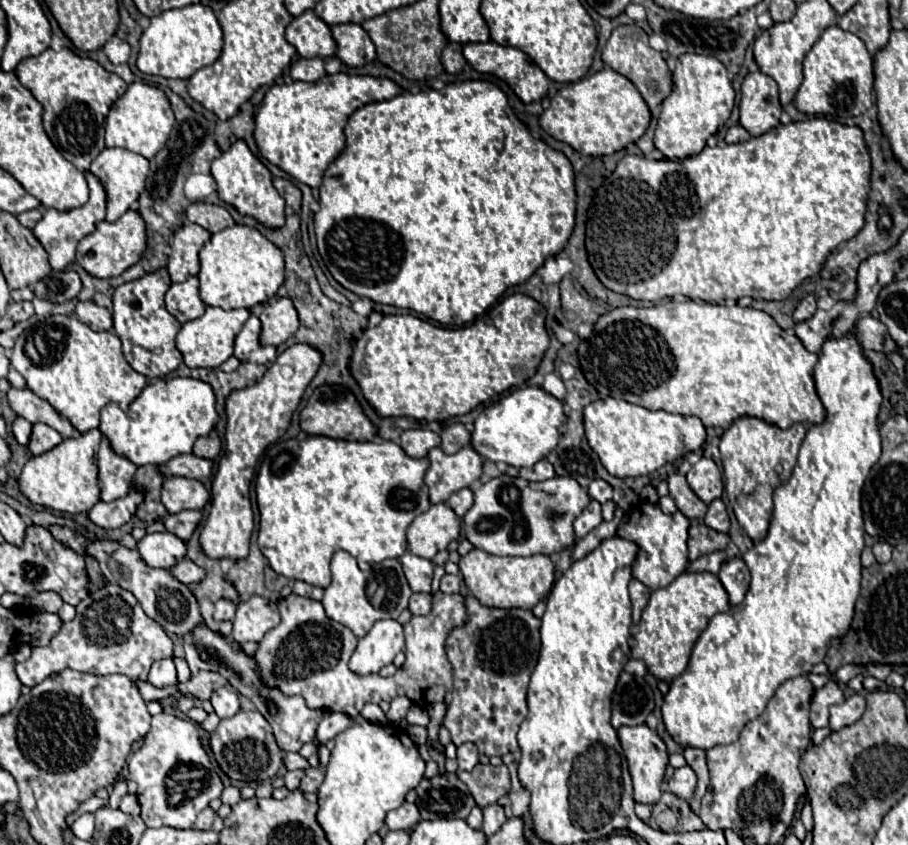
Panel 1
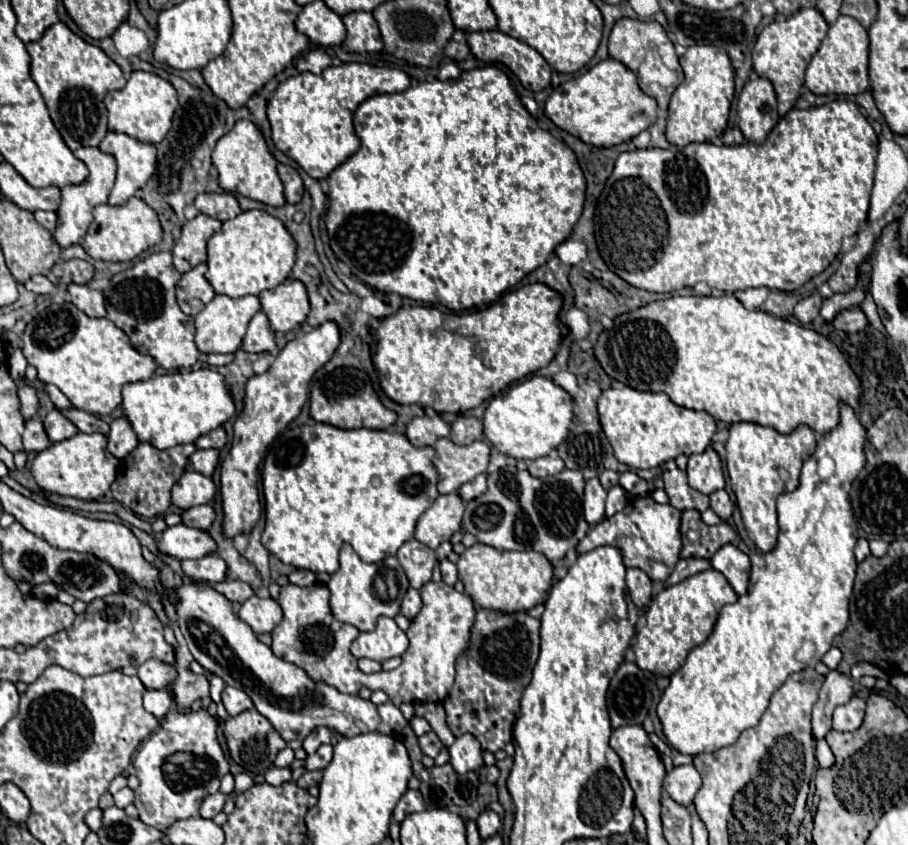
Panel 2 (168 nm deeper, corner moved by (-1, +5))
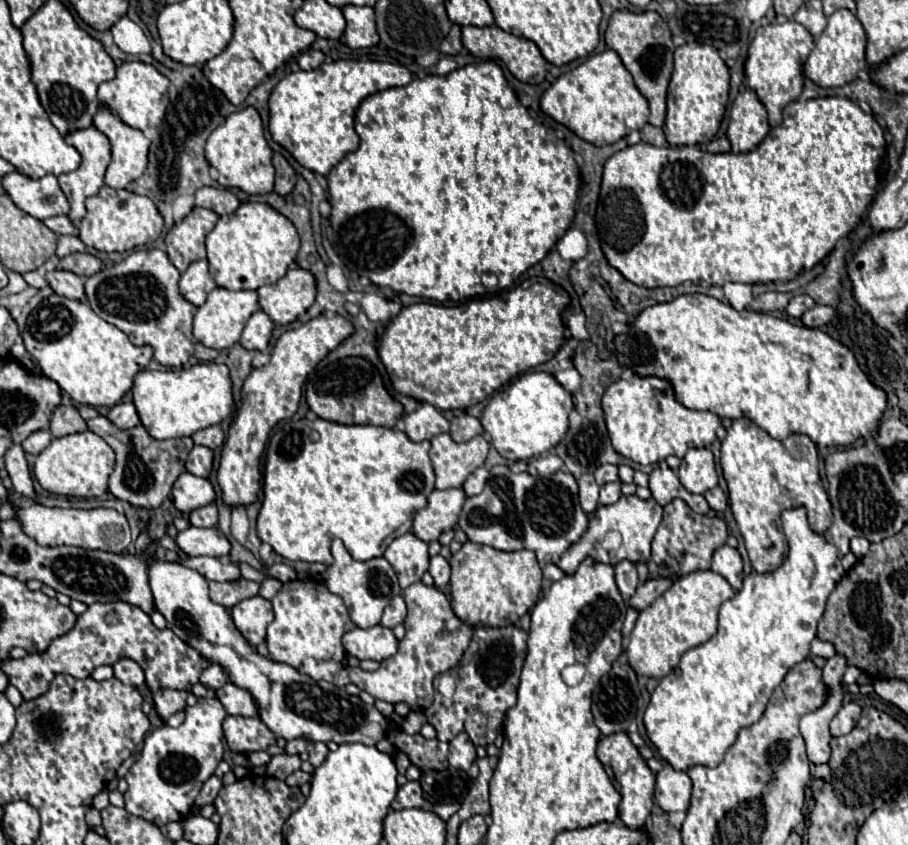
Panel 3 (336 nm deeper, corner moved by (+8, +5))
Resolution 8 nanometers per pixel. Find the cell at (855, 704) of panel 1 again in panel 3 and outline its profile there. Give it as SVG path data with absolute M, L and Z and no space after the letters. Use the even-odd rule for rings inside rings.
M843 703L843 707L837 711L837 715L831 721L831 735L839 737L839 735L847 735L859 721L861 715L861 707L857 703Z

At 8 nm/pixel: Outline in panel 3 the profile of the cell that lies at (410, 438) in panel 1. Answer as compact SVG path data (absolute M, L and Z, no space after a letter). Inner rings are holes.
M423 403L417 411L405 415L405 435L411 441L427 441L435 435L449 431L449 421L429 403Z

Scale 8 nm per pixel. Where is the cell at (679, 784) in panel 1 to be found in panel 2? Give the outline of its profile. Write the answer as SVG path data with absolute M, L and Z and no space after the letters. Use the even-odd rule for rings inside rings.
M682 765L674 767L666 777L664 777L664 791L680 805L688 807L702 787L702 777L696 771L694 765Z

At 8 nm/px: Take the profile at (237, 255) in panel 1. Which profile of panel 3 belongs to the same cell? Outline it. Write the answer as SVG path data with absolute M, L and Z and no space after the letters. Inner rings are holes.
M243 203L235 213L219 217L213 231L207 235L207 261L211 279L217 287L243 291L259 289L277 283L295 261L299 251L297 229L287 217L281 217L265 203Z

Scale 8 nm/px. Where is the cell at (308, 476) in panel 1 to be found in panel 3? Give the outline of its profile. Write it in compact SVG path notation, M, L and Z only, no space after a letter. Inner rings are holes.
M315 417L313 421L309 419L299 419L299 421L285 421L279 423L269 437L269 445L267 445L267 455L265 455L265 473L263 473L263 505L257 517L256 531L262 542L268 543L273 547L275 553L279 553L281 557L289 559L289 561L307 561L307 563L323 563L323 565L331 565L333 557L329 551L329 545L335 537L339 537L347 551L351 553L353 559L357 561L369 561L373 557L383 557L385 549L389 547L389 543L401 535L405 535L407 531L411 531L413 525L413 515L427 503L427 495L433 491L435 485L435 473L433 473L433 465L429 459L429 441L421 441L421 443L413 443L409 441L409 437L405 437L403 431L393 431L387 427L375 427L375 425L339 425L339 423L331 423L325 419Z

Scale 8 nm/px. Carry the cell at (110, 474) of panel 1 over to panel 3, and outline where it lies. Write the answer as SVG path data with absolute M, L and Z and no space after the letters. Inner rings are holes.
M125 401L125 403L117 403L115 407L109 409L107 413L107 419L121 431L125 429L133 429L139 425L139 417L137 417L137 411L135 411L135 405L131 401Z

